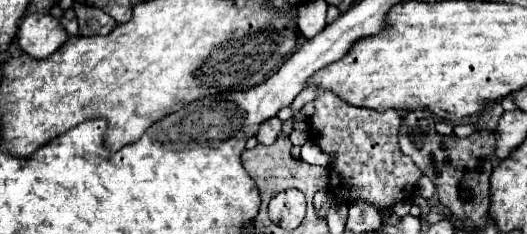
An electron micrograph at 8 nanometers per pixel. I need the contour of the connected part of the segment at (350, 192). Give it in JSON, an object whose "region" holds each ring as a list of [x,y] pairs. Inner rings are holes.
{"region":[[[324,89],[314,99],[314,115],[308,119],[308,133],[322,151],[332,155],[330,193],[340,201],[364,199],[376,205],[380,211],[392,207],[398,201],[414,197],[416,181],[422,175],[414,161],[398,147],[400,115],[396,109],[374,111],[368,107],[352,107],[344,103],[336,93]]]}

